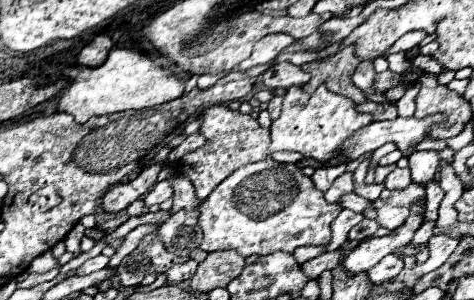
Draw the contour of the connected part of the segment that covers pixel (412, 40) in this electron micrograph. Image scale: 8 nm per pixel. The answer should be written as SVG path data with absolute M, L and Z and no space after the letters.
M408 32L408 34L404 34L396 44L392 44L392 48L386 52L386 54L382 54L380 58L386 58L386 56L390 56L392 52L408 52L410 48L414 48L414 46L418 46L420 44L420 40L424 38L426 34L424 32Z

